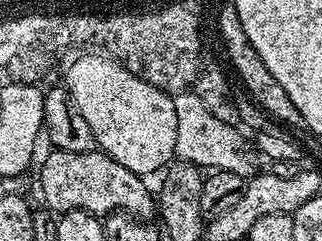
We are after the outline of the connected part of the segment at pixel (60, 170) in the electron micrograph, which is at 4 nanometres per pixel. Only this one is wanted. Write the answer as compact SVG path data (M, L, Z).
M58 150L48 151L48 156L44 158L43 165L39 168L39 188L43 191L43 200L52 213L62 214L81 210L91 212L94 216L106 218L113 212L125 212L129 216L134 216L136 220L150 221L157 212L157 200L147 189L148 181L142 176L133 174L133 170L125 170L121 162L114 160L102 150L92 150L89 152L61 152Z

